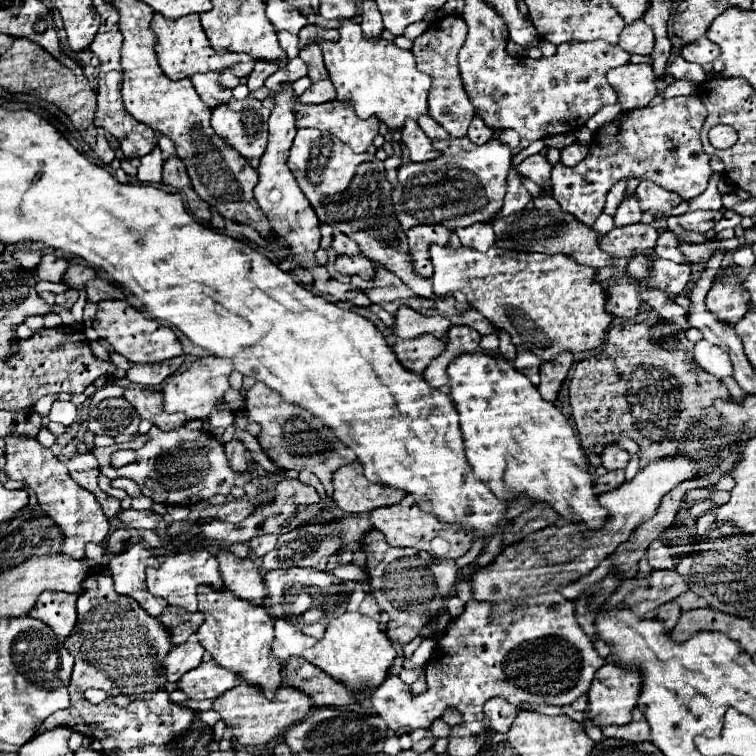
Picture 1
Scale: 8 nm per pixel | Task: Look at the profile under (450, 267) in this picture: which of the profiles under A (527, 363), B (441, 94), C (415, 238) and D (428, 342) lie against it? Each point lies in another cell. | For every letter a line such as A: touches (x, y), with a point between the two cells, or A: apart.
A: touches (531, 351)
B: apart
C: touches (430, 258)
D: apart

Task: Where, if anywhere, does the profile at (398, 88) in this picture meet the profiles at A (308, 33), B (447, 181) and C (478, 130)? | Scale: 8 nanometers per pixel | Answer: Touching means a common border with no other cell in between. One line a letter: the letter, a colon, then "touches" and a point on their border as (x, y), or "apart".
A: touches (332, 40)
B: apart
C: apart

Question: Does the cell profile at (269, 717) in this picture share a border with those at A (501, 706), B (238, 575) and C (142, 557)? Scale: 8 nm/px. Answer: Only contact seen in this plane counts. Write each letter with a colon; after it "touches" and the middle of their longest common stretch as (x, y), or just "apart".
A: apart
B: apart
C: apart

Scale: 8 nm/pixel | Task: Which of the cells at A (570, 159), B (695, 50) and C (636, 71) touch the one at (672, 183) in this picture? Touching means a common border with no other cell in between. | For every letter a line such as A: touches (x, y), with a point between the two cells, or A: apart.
A: touches (578, 162)
B: apart
C: touches (635, 109)

